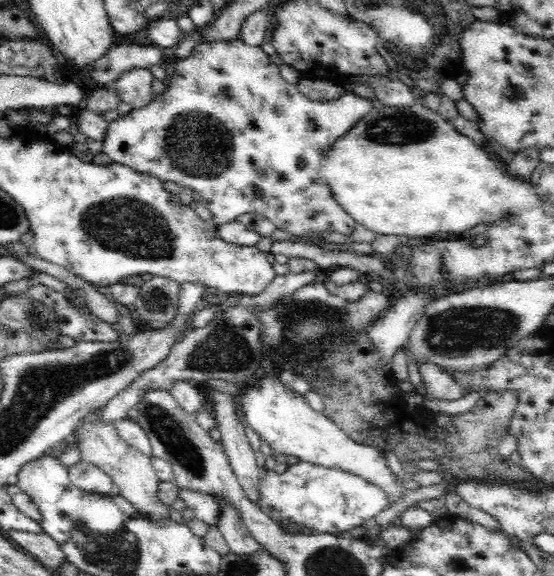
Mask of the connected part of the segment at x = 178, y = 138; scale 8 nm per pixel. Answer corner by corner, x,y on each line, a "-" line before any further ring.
241,40
230,43
216,42
213,46
198,43
189,57
179,60
175,65
175,72
176,74
169,79
168,88
161,94
161,97
155,98
149,105
133,109
129,114
109,122
109,131
107,131
107,137
103,139
101,151
108,155
112,162
133,169
135,172
154,176
163,183
167,181
173,182
173,184
177,183
180,187
187,187
194,193
200,193
202,205
211,211
213,224
232,222
246,213
256,213
268,219
277,229
289,231
293,235
299,233
299,235
304,235
307,241
309,239
322,241
321,235
325,232
342,233
343,235
354,234
357,222
337,203
329,184
324,179
323,155
327,156
327,153
333,149
333,145
349,129
353,129
357,121
360,121
371,111
384,109
381,102
374,98
364,99
353,92
344,92
341,97
332,101
311,101
296,86
292,86
282,77
279,67
275,63
271,63
271,59
261,47
248,45

